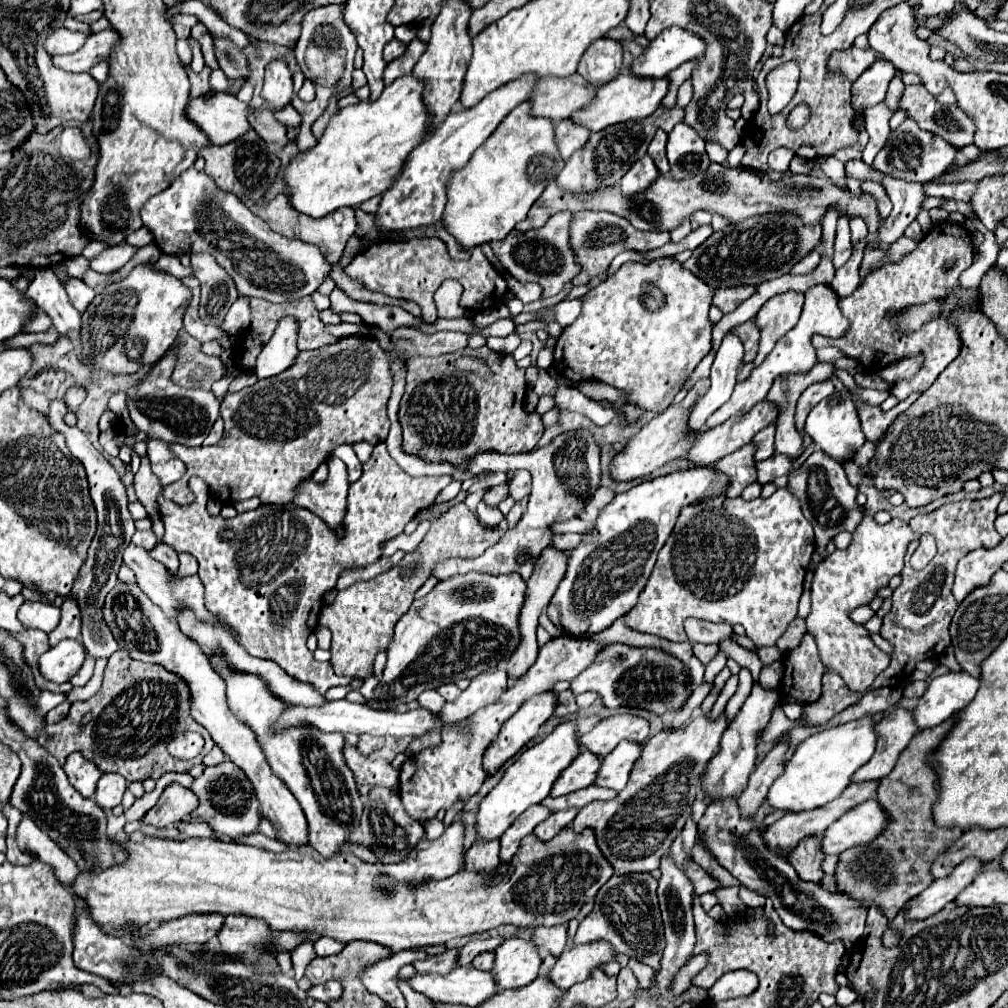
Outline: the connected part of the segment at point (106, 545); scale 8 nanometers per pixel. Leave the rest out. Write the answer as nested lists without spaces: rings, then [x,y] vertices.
[[[53,400],[47,420],[51,422],[51,426],[57,432],[61,432],[67,438],[67,448],[85,466],[91,500],[93,500],[95,510],[97,510],[97,532],[95,532],[95,536],[91,540],[91,546],[87,550],[87,560],[83,562],[79,578],[75,580],[75,584],[71,588],[71,596],[75,596],[75,600],[79,604],[81,622],[83,622],[81,624],[81,640],[79,642],[83,644],[87,656],[91,656],[91,658],[109,658],[113,652],[119,650],[119,644],[115,642],[115,638],[111,636],[111,630],[107,628],[107,624],[103,620],[103,600],[105,600],[107,592],[117,582],[117,572],[119,572],[119,566],[121,566],[121,554],[131,542],[131,536],[135,532],[135,524],[133,524],[133,518],[131,518],[131,514],[127,510],[125,486],[119,480],[115,468],[101,456],[101,452],[97,452],[93,448],[93,444],[89,442],[85,432],[81,432],[75,426],[67,426],[63,422],[65,412],[68,412],[65,402],[63,400]]]

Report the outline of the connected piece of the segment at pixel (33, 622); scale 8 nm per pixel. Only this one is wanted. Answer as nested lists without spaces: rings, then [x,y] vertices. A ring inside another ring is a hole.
[[[25,602],[19,608],[17,618],[25,628],[39,628],[43,632],[51,632],[59,624],[59,608],[45,602]]]

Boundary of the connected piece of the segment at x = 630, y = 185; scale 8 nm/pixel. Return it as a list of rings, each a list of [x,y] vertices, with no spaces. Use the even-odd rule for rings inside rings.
[[[646,154],[643,158],[639,158],[629,168],[629,172],[621,178],[621,190],[625,196],[633,196],[635,192],[643,192],[645,188],[649,188],[657,176],[659,176],[659,172],[657,172],[651,156]]]

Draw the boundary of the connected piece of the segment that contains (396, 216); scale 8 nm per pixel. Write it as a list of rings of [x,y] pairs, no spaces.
[[[527,74],[519,80],[513,80],[511,84],[505,84],[503,88],[497,88],[489,96],[485,96],[477,106],[461,112],[451,112],[445,122],[441,124],[441,130],[437,128],[435,134],[431,134],[411,156],[407,156],[407,164],[403,172],[393,180],[391,188],[383,192],[383,200],[375,212],[375,226],[379,230],[407,230],[407,228],[419,228],[441,222],[443,208],[447,202],[445,184],[453,170],[463,168],[471,154],[491,136],[491,132],[499,126],[499,122],[519,104],[527,100],[527,92],[535,88],[535,76]]]

